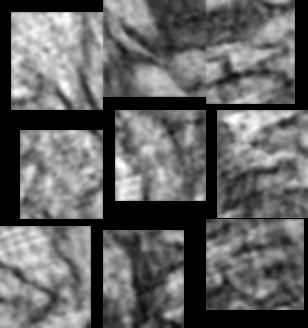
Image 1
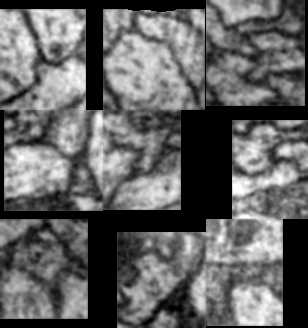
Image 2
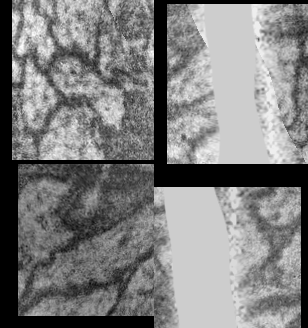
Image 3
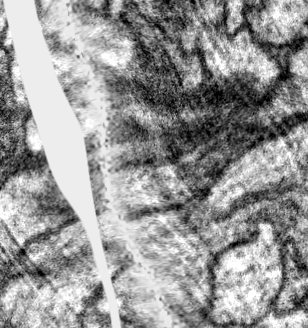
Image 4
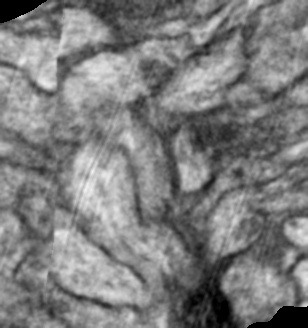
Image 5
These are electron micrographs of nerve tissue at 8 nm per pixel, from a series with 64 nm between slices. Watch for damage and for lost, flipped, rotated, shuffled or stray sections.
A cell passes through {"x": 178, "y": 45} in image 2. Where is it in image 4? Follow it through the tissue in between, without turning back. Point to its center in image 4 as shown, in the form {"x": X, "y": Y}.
{"x": 298, "y": 282}

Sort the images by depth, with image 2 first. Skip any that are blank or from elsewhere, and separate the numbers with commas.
2, 5, 1, 3, 4

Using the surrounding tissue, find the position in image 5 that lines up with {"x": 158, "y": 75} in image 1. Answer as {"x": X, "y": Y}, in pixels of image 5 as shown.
{"x": 108, "y": 60}

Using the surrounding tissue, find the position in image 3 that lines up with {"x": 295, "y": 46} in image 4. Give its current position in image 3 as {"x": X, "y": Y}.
{"x": 292, "y": 228}

